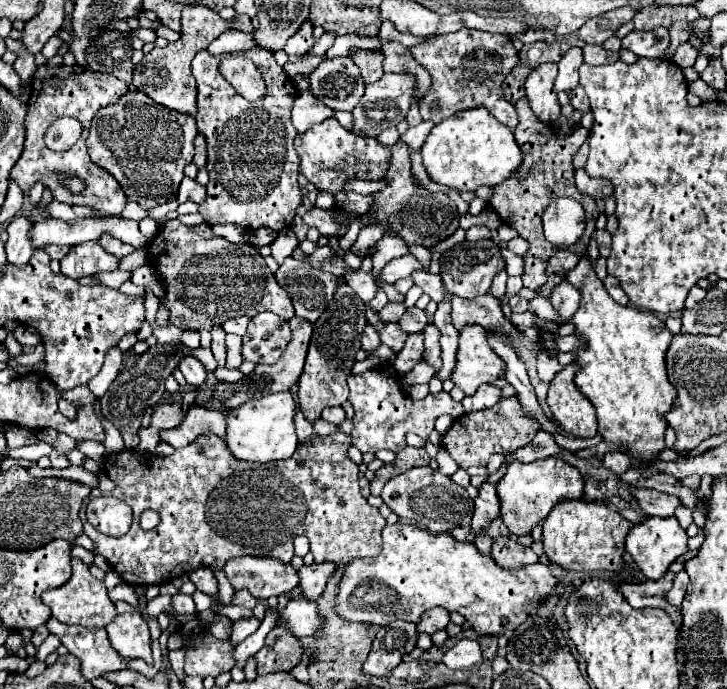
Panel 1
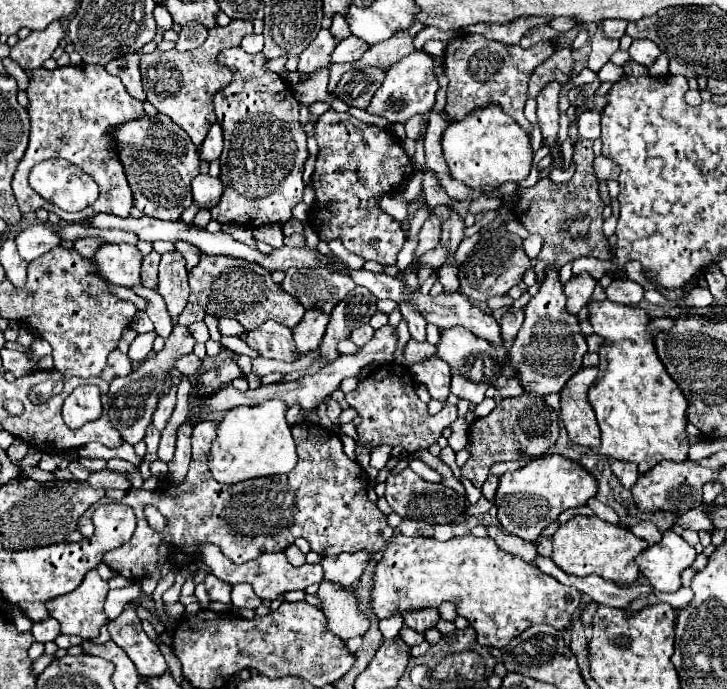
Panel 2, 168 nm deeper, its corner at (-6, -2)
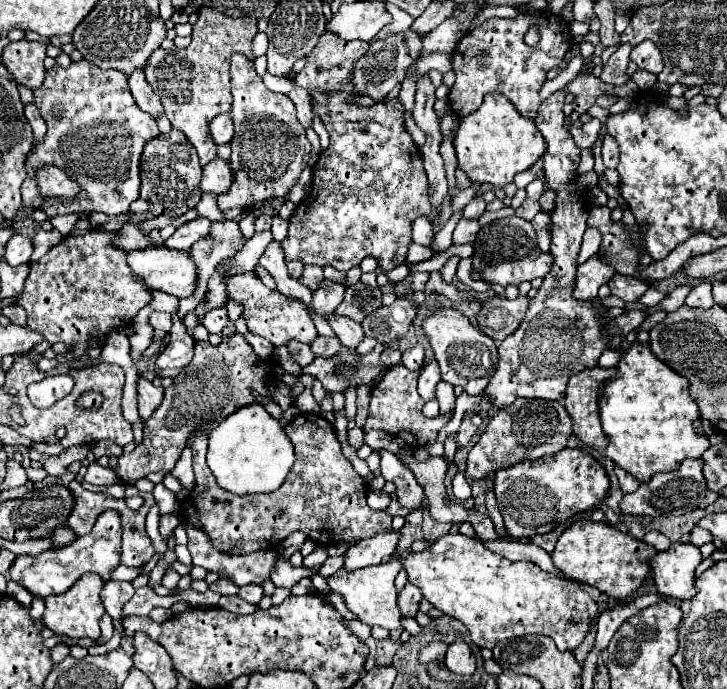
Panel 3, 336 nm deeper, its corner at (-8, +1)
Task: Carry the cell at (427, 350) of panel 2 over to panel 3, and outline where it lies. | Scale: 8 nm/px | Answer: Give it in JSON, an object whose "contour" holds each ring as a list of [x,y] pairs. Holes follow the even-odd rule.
{"contour":[[[432,359],[422,365],[420,377],[418,377],[418,393],[422,395],[424,401],[434,399],[434,389],[438,385],[438,381],[440,381],[440,369],[438,369],[436,359]]]}

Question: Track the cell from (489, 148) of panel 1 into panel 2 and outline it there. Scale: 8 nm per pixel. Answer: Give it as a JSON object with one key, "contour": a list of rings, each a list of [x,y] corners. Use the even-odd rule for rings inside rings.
{"contour":[[[498,104],[476,108],[464,120],[452,122],[442,136],[442,150],[450,176],[464,182],[476,192],[492,192],[504,182],[520,182],[532,170],[532,146],[530,136],[502,112]]]}

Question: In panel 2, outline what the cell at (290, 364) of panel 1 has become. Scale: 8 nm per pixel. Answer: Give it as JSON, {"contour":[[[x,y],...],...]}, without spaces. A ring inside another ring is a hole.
{"contour":[[[310,308],[306,310],[304,318],[293,328],[294,341],[296,343],[297,358],[301,358],[306,352],[320,346],[328,324],[328,314]]]}

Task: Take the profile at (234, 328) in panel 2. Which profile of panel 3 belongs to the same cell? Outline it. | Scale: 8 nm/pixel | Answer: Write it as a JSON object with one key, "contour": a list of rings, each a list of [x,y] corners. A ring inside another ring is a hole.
{"contour":[[[218,307],[208,311],[202,317],[202,325],[208,329],[208,333],[224,333],[228,327],[228,311],[226,307]]]}

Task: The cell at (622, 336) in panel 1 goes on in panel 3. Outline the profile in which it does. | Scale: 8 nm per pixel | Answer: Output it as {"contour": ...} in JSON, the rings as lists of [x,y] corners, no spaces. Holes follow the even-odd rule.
{"contour":[[[634,341],[630,345],[620,347],[618,351],[622,353],[622,357],[620,363],[616,365],[616,375],[610,381],[606,381],[602,389],[604,399],[600,399],[598,403],[602,429],[610,441],[608,447],[604,449],[604,455],[622,469],[630,471],[640,483],[650,481],[654,473],[678,469],[680,461],[684,459],[702,457],[702,453],[710,447],[710,443],[702,431],[698,407],[688,393],[688,379],[666,367],[666,363],[662,363],[656,355],[652,355],[648,343]]]}

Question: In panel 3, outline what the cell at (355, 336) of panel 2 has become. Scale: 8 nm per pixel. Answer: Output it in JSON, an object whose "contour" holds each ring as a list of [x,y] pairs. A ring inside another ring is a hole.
{"contour":[[[330,315],[328,317],[328,323],[330,327],[334,329],[336,337],[342,341],[344,347],[348,349],[356,349],[358,343],[364,339],[364,329],[360,323],[348,319],[348,317],[336,317],[336,315]]]}

